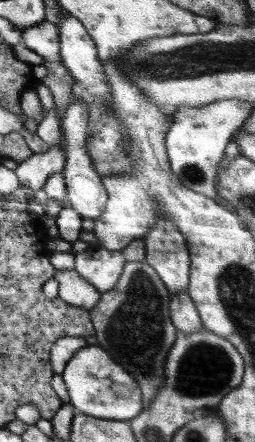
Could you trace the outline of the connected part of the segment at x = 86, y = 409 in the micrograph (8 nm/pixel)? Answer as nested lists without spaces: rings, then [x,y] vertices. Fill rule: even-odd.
[[[94,341],[73,355],[60,377],[68,391],[70,404],[78,413],[121,421],[132,420],[142,413],[144,395],[139,384],[129,371],[121,367]]]

